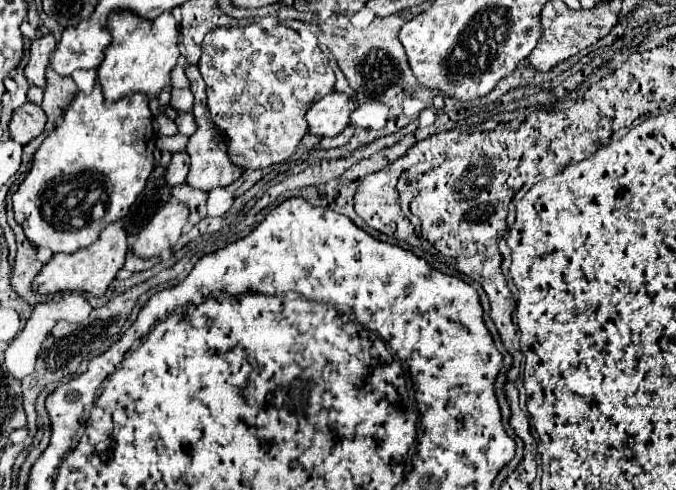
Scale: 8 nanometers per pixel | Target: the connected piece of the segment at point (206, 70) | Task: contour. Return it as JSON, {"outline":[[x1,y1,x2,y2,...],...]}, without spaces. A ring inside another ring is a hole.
{"outline":[[266,17,254,19,254,23,246,27,216,27,214,31,208,31,202,41,198,65,206,81,206,103,212,121,226,139,230,161,240,169,264,169,286,161,308,133,308,123,304,119,306,111,312,103,328,95,336,81,326,53,316,43,306,41,302,33,280,21,266,21]]}

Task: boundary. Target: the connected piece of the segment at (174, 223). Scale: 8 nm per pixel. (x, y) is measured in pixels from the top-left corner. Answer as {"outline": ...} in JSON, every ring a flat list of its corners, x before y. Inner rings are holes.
{"outline":[[170,199,138,233,138,239,132,245,132,253,142,259,150,259,158,257,166,249,172,249,180,239,186,221,188,207,176,199]]}

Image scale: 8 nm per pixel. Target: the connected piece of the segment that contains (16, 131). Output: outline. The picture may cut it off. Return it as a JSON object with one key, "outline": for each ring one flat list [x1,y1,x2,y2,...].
{"outline":[[24,103,22,107,18,107,14,111,8,131,16,143,26,145,28,141,32,141,34,137,38,137,44,131,44,125,46,125,46,115,44,115,42,107,34,105,34,103]]}

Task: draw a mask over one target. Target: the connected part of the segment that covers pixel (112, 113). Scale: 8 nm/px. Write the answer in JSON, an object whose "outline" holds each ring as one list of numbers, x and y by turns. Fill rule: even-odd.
{"outline":[[96,83,90,95,78,93,64,113,62,123,44,139,32,159,32,169,14,193,14,215,24,229,28,241,36,247,48,247,52,253,74,253,98,239,98,233,122,219,140,191,144,189,156,161,152,151,156,137,152,129,152,113,144,95,128,95,110,107,104,105,102,91]]}

